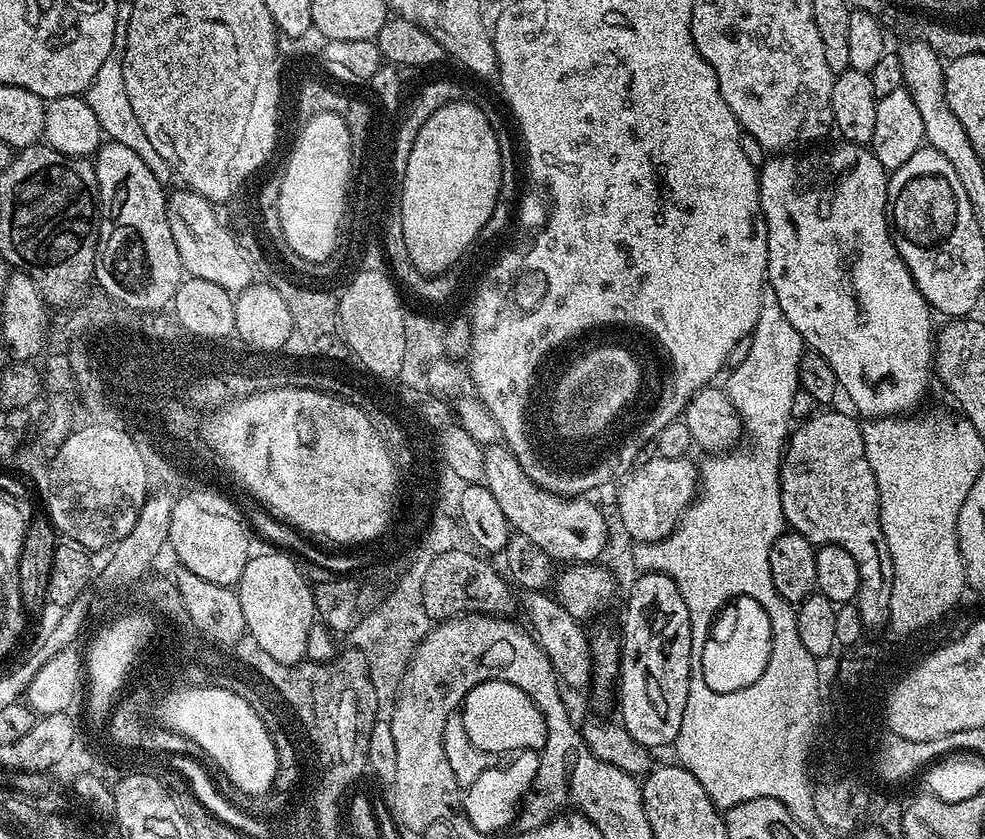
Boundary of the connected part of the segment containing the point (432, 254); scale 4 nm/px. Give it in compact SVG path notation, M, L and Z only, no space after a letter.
M461 98L450 102L446 106L442 106L438 110L434 110L434 114L430 114L430 118L426 118L426 122L422 126L422 130L418 130L418 138L414 138L414 146L410 151L409 164L406 166L404 181L400 188L400 210L401 210L401 230L405 236L406 249L410 254L410 261L417 267L420 274L424 277L439 277L459 262L460 258L456 252L460 252L464 248L464 244L472 244L475 242L475 236L481 235L482 229L486 226L488 216L494 214L494 206L497 193L498 183L498 159L496 136L494 130L488 125L486 114L480 108L479 103L471 104L467 98Z

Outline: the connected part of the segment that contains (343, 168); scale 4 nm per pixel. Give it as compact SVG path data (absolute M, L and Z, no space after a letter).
M318 113L309 117L303 121L300 137L283 165L277 212L291 250L314 262L314 258L330 255L334 225L340 221L342 186L348 177L348 131L342 127L343 118L338 114Z

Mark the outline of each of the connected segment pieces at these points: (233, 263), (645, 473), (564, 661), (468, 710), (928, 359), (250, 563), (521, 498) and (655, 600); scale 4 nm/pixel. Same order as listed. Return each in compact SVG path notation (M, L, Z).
M180 186L176 193L168 196L169 230L174 234L174 246L178 246L176 258L184 261L194 277L206 278L206 282L214 282L227 292L240 292L253 283L254 264L236 252L236 244L232 244L228 232L224 232L228 224L212 208L215 208L213 201L187 186Z
M656 455L653 460L645 460L637 472L632 472L620 484L616 492L616 508L620 511L620 524L633 536L633 541L649 544L655 540L664 540L676 528L680 515L696 499L698 491L698 468L688 458L662 458Z
M525 591L522 596L522 612L528 615L527 627L548 661L554 666L561 685L587 689L592 683L592 651L588 645L588 635L581 621L570 616L565 606L559 604L555 595L547 591Z
M501 680L478 683L464 696L460 707L462 726L469 742L490 754L515 754L521 750L543 751L548 741L545 716L518 686Z
M840 142L833 152L824 152L821 156L792 156L796 154L776 154L768 158L764 165L758 170L760 177L760 205L762 206L762 214L766 222L766 234L768 235L768 278L766 281L767 287L774 290L776 295L775 307L781 308L783 313L786 314L787 321L791 326L797 330L800 335L801 341L811 351L817 352L822 358L826 358L826 362L830 362L830 370L834 370L836 380L840 383L843 395L848 395L848 400L857 408L855 411L864 418L879 418L882 416L899 416L901 414L911 413L920 404L920 399L928 392L928 383L934 380L934 327L932 328L932 316L934 317L934 310L926 302L926 298L922 296L918 290L918 286L914 282L914 278L910 274L910 270L902 262L902 258L898 254L898 250L892 241L892 230L890 227L890 217L888 214L888 178L890 172L882 166L878 158L875 156L871 147L862 144L849 144L847 142Z
M281 550L253 555L246 562L246 570L242 570L242 578L236 588L238 598L242 602L242 618L246 618L246 632L251 643L257 644L260 652L270 654L270 658L278 658L278 662L283 664L299 664L307 657L306 638L315 618L315 611L309 600L309 590L303 583L305 573L299 570L291 558L293 559L287 551Z
M503 443L483 445L484 478L482 483L494 494L502 514L517 533L544 551L553 562L590 564L599 561L608 544L608 524L594 505L580 494L557 495L538 487Z
M645 572L637 575L637 580L633 582L632 589L628 592L628 605L624 608L624 625L619 625L618 631L622 637L620 641L620 678L618 681L618 700L620 696L620 716L619 723L643 748L657 750L675 745L678 738L678 730L682 730L682 710L686 710L686 698L690 694L690 674L692 673L692 627L690 626L690 610L686 610L686 602L682 602L682 594L678 586L664 572Z

